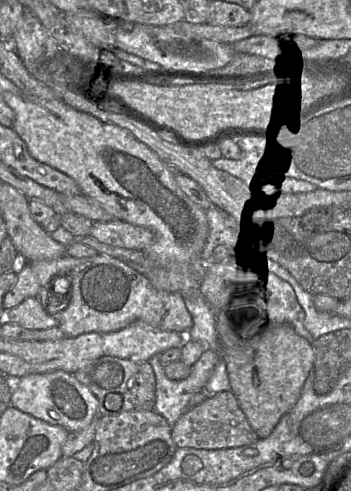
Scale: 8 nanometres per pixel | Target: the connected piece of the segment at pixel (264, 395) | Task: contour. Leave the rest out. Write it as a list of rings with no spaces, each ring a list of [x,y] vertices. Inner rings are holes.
[[[245,319],[236,339],[222,350],[222,359],[227,365],[230,390],[250,426],[259,438],[266,438],[299,399],[313,369],[315,352],[312,343],[297,334],[289,323]]]

